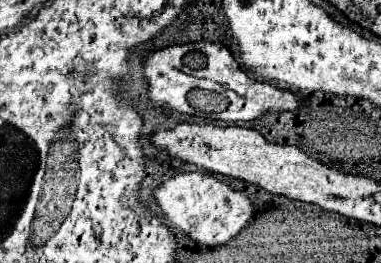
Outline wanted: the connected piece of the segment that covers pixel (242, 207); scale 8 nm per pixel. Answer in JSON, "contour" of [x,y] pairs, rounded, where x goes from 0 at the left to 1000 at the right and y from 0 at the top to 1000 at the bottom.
{"contour":[[[470,658],[433,688],[433,703],[417,703],[402,741],[449,863],[480,878],[533,932],[596,924],[648,856],[664,817],[664,764],[638,726],[606,719],[596,696],[575,688],[554,658]]]}

